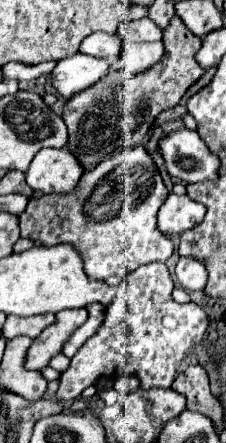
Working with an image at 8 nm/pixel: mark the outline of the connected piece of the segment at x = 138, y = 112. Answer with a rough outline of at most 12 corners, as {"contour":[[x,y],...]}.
{"contour":[[178,16],[148,72],[72,96],[62,118],[84,170],[142,144],[204,74]]}

